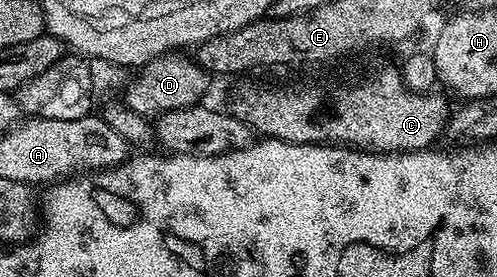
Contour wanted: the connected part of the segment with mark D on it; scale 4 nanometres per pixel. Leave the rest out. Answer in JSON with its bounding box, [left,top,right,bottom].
[123,53,211,120]

